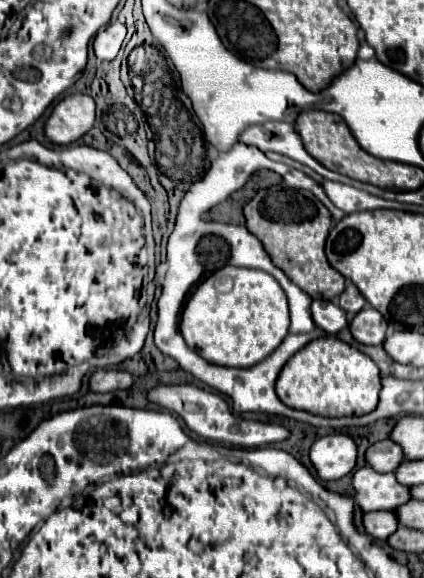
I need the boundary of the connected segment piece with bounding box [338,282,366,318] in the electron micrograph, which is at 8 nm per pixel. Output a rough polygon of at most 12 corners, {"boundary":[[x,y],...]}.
{"boundary":[[350,282],[340,294],[340,308],[352,318],[366,300]]}

